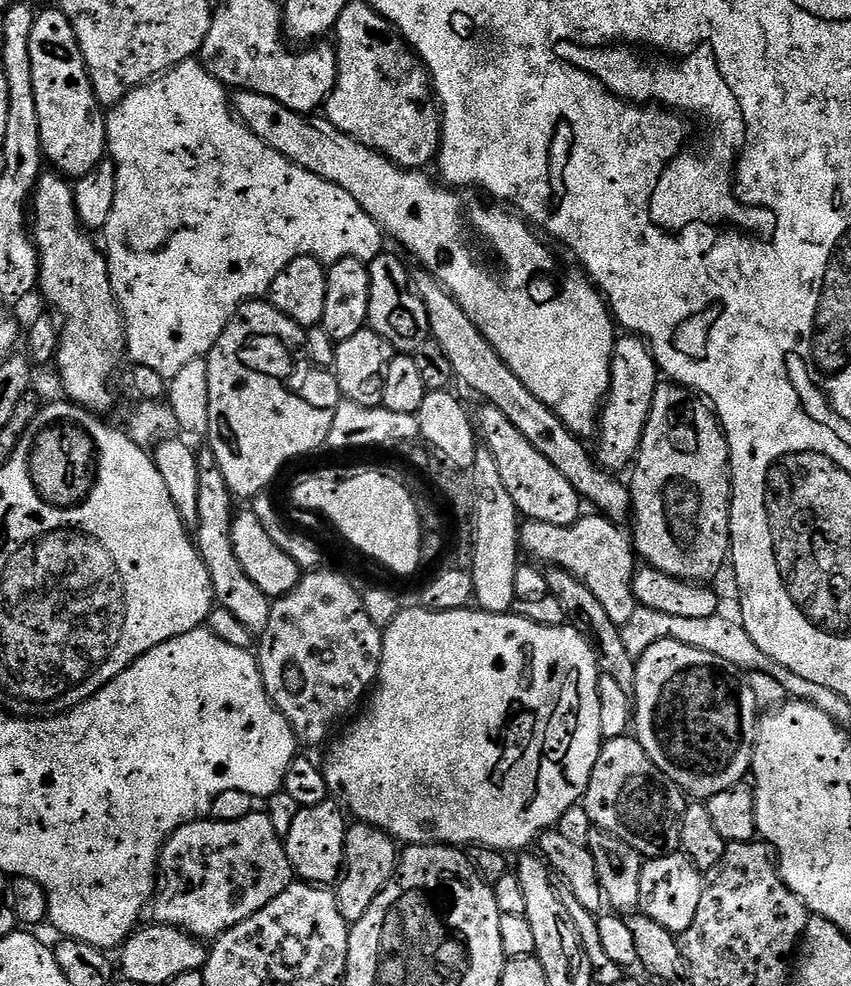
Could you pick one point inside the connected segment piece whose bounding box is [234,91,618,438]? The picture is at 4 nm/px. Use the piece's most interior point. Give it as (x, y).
(553, 329)

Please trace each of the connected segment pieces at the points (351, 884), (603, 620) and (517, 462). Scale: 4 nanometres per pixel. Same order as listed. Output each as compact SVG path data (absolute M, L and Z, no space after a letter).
M356 822L351 825L344 843L344 871L335 885L338 910L348 925L357 924L370 910L374 898L386 887L398 863L398 844L388 833L372 824Z
M551 566L545 567L543 571L544 584L548 587L545 588L547 595L558 598L558 603L564 611L565 621L571 627L579 630L582 638L586 638L601 673L614 678L622 686L624 693L635 697L636 660L628 653L625 644L622 643L620 625L610 622L610 614L606 614L606 609L598 603L598 598L594 598L594 593L588 587L582 586L582 582L578 582L578 578L574 578L574 574Z
M484 404L484 412L475 413L474 424L478 429L479 439L483 447L494 454L494 462L498 462L498 471L502 474L502 482L510 498L514 498L514 506L521 517L537 520L538 522L550 522L554 526L570 526L582 515L582 501L580 495L554 470L553 464L542 458L526 437L506 419L506 414L498 410L492 404Z

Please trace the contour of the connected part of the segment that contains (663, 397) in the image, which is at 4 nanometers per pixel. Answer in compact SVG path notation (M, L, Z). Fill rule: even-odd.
M657 384L650 418L646 418L646 430L631 472L630 520L633 524L630 539L637 557L647 567L662 570L679 580L712 582L729 559L732 539L732 470L728 462L728 440L712 405L680 384Z

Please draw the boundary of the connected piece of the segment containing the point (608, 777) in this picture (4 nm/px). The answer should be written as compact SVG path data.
M631 735L601 743L582 803L599 831L618 837L641 857L667 856L680 848L680 819L686 794L650 762L650 754Z

